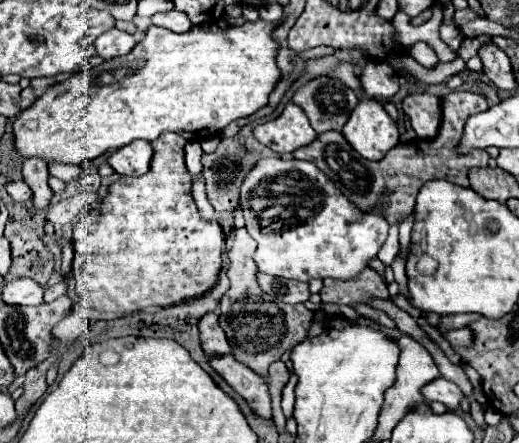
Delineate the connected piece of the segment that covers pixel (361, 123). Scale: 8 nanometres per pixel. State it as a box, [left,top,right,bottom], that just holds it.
[343,98,399,160]

